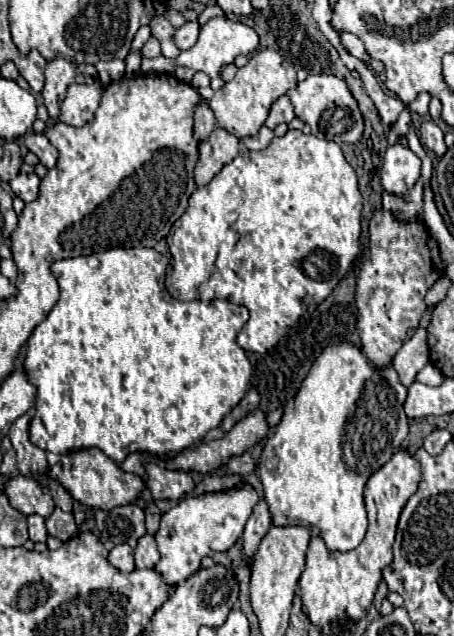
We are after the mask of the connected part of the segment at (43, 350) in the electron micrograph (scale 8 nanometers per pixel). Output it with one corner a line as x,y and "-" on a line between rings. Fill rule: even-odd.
113,248
105,252
97,252
91,256
79,256
79,258
67,258
57,260
51,264
51,272
59,284
61,298
53,306
53,310
47,314
47,318
33,330
29,336
25,348
23,348
23,368
29,378
29,384
37,388
35,398
35,416
31,418
29,436
31,442
47,452
65,454
81,448
99,448
103,450
111,460
121,464
127,454
131,452
147,452
147,454
177,454
189,446
193,446
197,440
201,440
209,430
217,428
221,420
239,404
239,400
249,390
249,378
251,378
251,364
243,352
243,348
237,344
237,332
247,322
249,314
245,306
237,306
233,302
225,300
195,300
195,302
179,302
169,296
165,290
165,272
167,272
169,258
159,254
153,248

